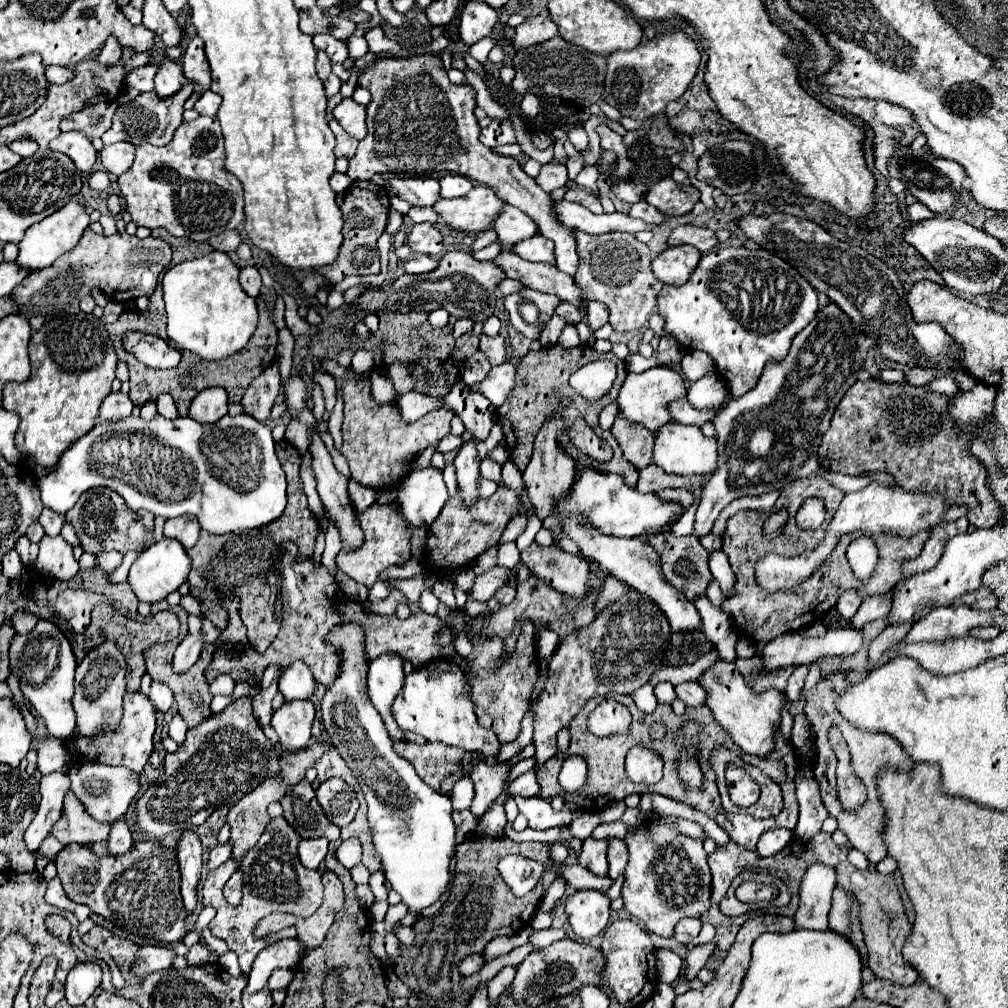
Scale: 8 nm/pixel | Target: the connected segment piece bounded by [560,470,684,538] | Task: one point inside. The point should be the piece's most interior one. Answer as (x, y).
(612, 507)

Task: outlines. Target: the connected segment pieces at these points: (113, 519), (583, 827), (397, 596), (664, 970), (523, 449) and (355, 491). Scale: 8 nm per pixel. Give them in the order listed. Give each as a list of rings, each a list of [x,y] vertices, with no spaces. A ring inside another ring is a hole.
[[[90,488],[80,496],[76,506],[66,514],[66,522],[70,522],[76,528],[76,534],[86,552],[96,554],[98,550],[118,550],[124,554],[132,550],[132,544],[128,540],[128,524],[132,520],[144,520],[146,514],[148,512],[130,510],[122,500],[122,496],[118,496],[110,488]]]
[[[586,812],[584,816],[576,818],[576,822],[572,822],[572,826],[568,826],[568,830],[572,832],[572,836],[584,840],[584,838],[588,838],[588,836],[594,832],[594,828],[596,828],[598,824],[602,824],[600,814],[596,814],[596,812],[590,814],[590,812]]]
[[[399,590],[392,591],[389,596],[380,602],[368,601],[368,613],[379,614],[382,616],[391,615],[395,613],[396,607],[399,603],[410,604],[406,602],[406,596]]]
[[[656,950],[656,974],[666,982],[674,982],[678,978],[678,970],[682,966],[680,956],[670,950]]]
[[[548,346],[548,348],[540,348],[538,352],[528,352],[522,362],[518,364],[516,368],[516,386],[512,390],[512,394],[508,396],[508,400],[498,408],[498,424],[502,424],[502,430],[510,436],[506,438],[508,440],[508,448],[510,448],[510,460],[520,468],[524,470],[528,460],[532,458],[532,450],[534,450],[534,438],[536,438],[536,432],[542,428],[542,422],[552,416],[552,410],[554,410],[554,396],[564,398],[564,396],[570,396],[574,400],[574,404],[570,406],[570,410],[566,412],[568,416],[568,424],[572,424],[576,418],[584,418],[594,430],[596,430],[596,424],[598,424],[598,414],[600,410],[614,402],[616,400],[616,394],[608,394],[606,398],[598,400],[598,402],[588,402],[584,400],[582,396],[578,396],[572,386],[568,384],[568,378],[572,372],[576,372],[578,368],[582,368],[584,364],[588,362],[594,362],[594,360],[602,360],[602,358],[608,358],[608,360],[614,360],[614,362],[620,362],[620,382],[624,384],[626,380],[626,364],[624,360],[616,360],[616,356],[610,352],[610,354],[598,354],[592,346],[576,346],[576,348],[562,348],[562,346]]]
[[[350,480],[348,484],[348,492],[350,492],[350,498],[354,502],[354,508],[356,512],[362,512],[362,510],[368,510],[372,504],[376,504],[378,500],[378,494],[374,488],[364,488],[360,484],[356,484],[354,480]]]

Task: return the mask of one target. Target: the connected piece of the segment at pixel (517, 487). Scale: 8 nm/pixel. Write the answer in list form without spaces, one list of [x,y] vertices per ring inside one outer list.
[[[510,460],[502,466],[502,480],[504,480],[506,486],[510,486],[516,494],[522,494],[522,488],[524,488],[522,474],[520,474],[520,470],[518,470],[516,466],[512,466]]]

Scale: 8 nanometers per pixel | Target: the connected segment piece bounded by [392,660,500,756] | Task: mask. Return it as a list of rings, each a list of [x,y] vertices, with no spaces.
[[[434,660],[405,676],[402,692],[396,696],[392,716],[402,732],[422,734],[428,742],[442,742],[462,750],[476,750],[484,756],[496,756],[500,742],[476,720],[474,706],[464,694],[466,680],[460,666],[450,660]]]

